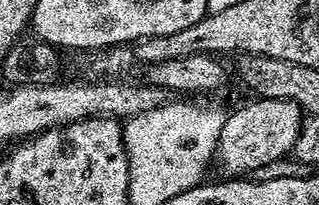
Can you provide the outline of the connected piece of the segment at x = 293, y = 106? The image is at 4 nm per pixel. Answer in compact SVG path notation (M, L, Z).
M269 97L250 100L250 104L245 104L226 115L223 130L219 134L215 160L218 165L221 163L224 175L229 178L257 174L253 172L292 153L295 138L299 138L303 111L295 101Z

